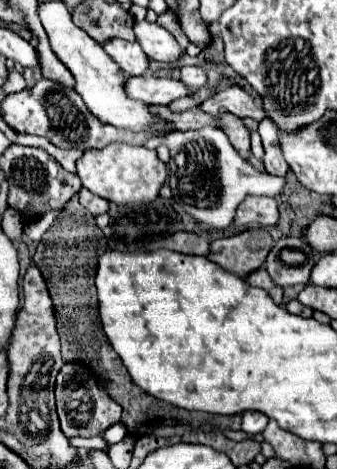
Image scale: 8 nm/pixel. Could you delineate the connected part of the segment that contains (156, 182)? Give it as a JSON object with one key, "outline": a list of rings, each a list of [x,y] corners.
{"outline":[[[111,143],[103,149],[89,149],[77,161],[77,175],[93,195],[113,201],[117,205],[127,203],[151,203],[159,197],[159,189],[167,179],[167,165],[159,161],[155,151],[135,147],[127,143]]]}

